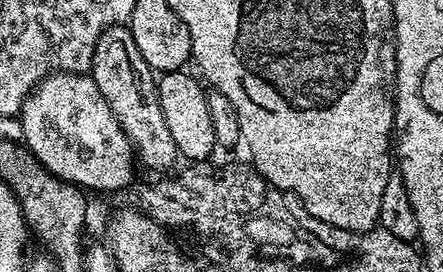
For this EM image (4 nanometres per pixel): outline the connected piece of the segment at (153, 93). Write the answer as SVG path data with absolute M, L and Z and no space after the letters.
M127 25L112 26L102 32L94 48L90 77L94 84L98 84L98 92L102 92L106 104L110 104L118 124L126 132L139 165L141 162L148 170L168 170L178 162L174 139L170 136L170 128L166 128L166 119L162 117L162 104L158 104L157 75L148 67L146 60L142 60L142 52L138 52L138 44L134 44L134 36Z

